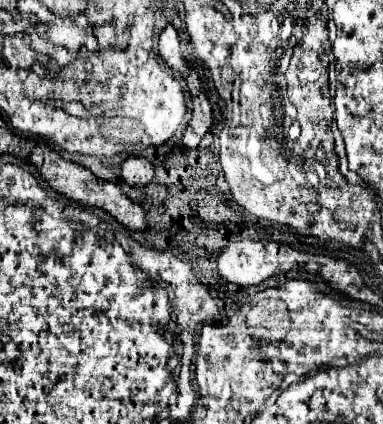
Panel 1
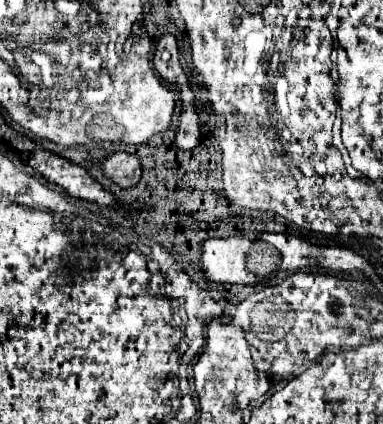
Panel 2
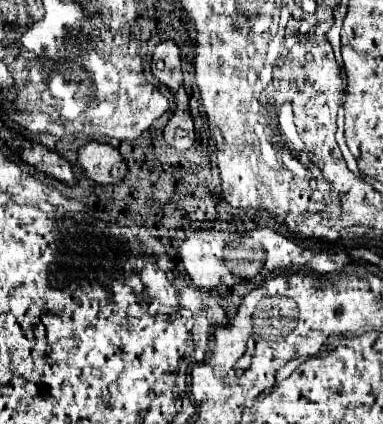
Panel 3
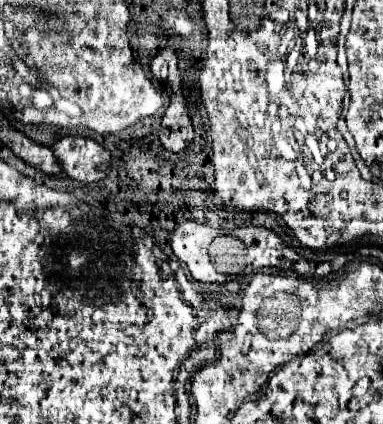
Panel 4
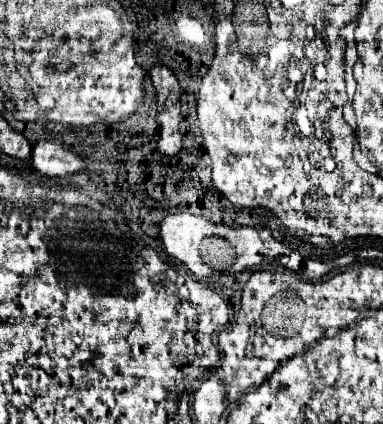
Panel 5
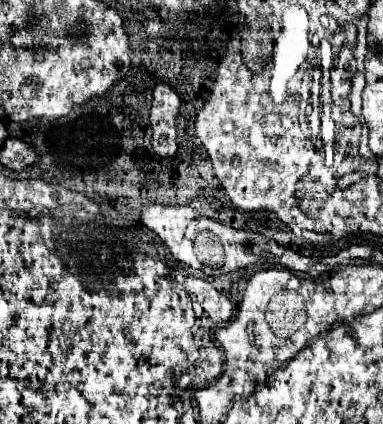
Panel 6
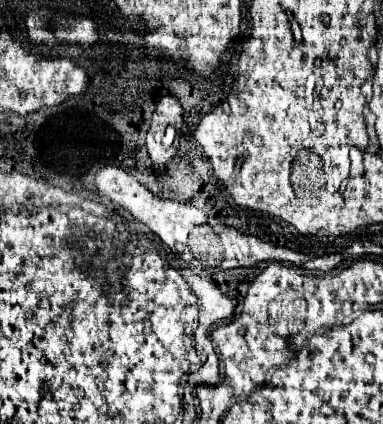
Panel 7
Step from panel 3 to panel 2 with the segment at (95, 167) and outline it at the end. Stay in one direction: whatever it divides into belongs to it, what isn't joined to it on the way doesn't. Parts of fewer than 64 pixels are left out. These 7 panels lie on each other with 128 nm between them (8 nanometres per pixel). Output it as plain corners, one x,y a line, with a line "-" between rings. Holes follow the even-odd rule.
116,152
110,158
106,158
102,170
110,180
114,180
122,188
136,186
142,176
142,164
138,156
128,152

